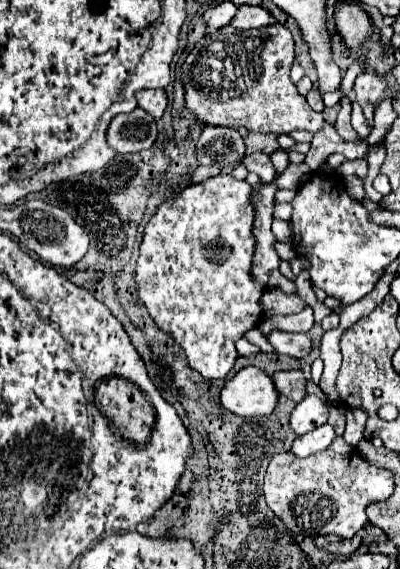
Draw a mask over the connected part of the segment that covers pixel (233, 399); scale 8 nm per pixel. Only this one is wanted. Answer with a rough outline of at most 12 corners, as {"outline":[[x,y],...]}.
{"outline":[[246,366],[220,400],[238,416],[268,416],[278,390],[264,370]]}

